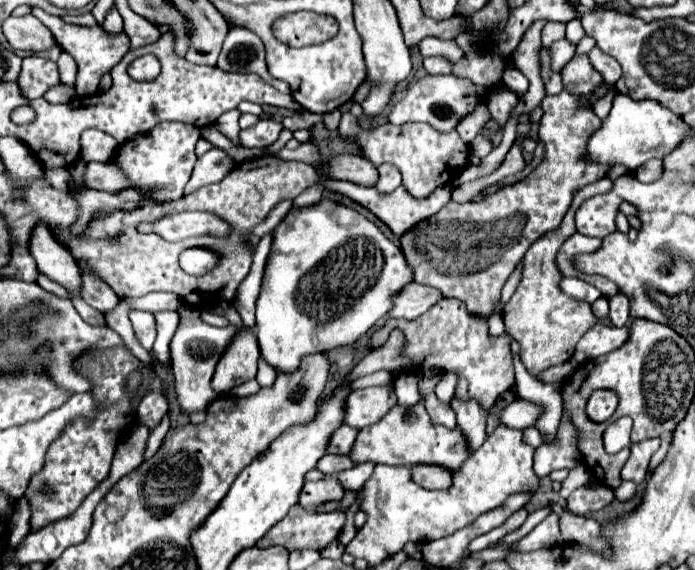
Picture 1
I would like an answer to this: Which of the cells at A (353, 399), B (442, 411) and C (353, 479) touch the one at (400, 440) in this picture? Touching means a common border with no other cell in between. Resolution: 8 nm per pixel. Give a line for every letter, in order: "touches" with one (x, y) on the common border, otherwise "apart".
A: touches (378, 419)
B: touches (433, 422)
C: touches (366, 461)

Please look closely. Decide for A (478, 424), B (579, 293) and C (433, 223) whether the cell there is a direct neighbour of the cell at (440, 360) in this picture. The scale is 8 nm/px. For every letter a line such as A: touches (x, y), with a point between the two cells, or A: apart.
A: touches (471, 400)
B: apart
C: touches (466, 306)

